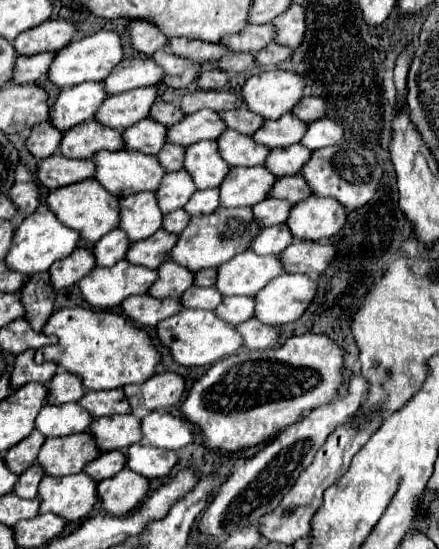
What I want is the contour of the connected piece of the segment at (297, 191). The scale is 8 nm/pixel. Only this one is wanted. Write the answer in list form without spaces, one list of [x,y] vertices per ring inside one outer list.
[[[298,174],[296,176],[284,176],[284,178],[278,178],[270,192],[268,192],[268,198],[278,198],[278,200],[288,200],[290,204],[296,204],[296,202],[302,202],[310,196],[310,190],[308,190],[308,184],[304,182],[304,178],[300,178]]]

